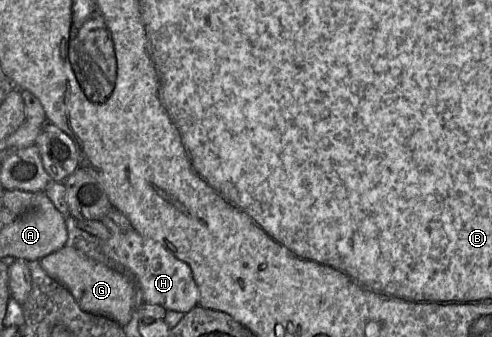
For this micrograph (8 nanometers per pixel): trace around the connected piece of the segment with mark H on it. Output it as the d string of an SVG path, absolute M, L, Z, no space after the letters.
M132 229L100 241L100 249L111 261L118 264L110 266L113 271L123 272L132 280L134 286L136 278L146 304L158 304L166 311L182 312L184 315L198 305L199 290L191 268L187 263L177 259L161 243Z

